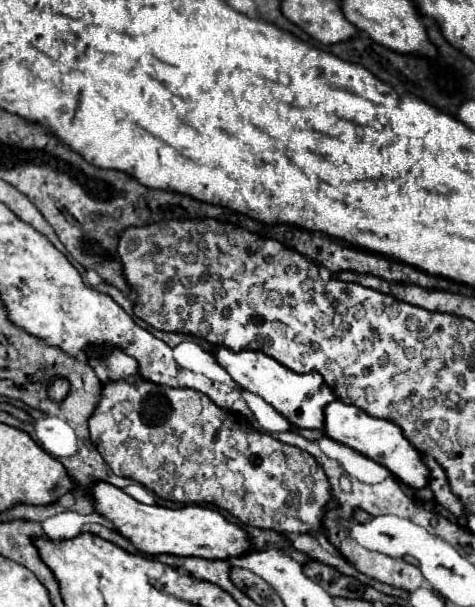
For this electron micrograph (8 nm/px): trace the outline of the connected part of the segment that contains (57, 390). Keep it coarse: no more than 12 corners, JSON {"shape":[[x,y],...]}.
{"shape":[[53,377],[47,385],[51,401],[61,403],[71,391],[67,377]]}

